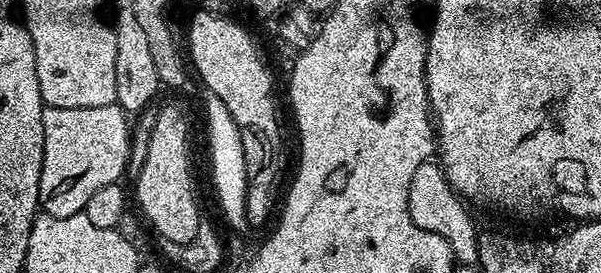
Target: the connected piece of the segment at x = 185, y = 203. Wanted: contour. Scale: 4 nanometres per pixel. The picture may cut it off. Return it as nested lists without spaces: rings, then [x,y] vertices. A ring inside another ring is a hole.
[[[174,105],[160,110],[154,126],[150,129],[146,158],[143,159],[142,170],[138,173],[138,205],[162,241],[186,245],[192,239],[196,239],[200,214],[198,214],[198,197],[194,194],[194,173],[190,170],[190,133],[186,130],[185,115]]]

